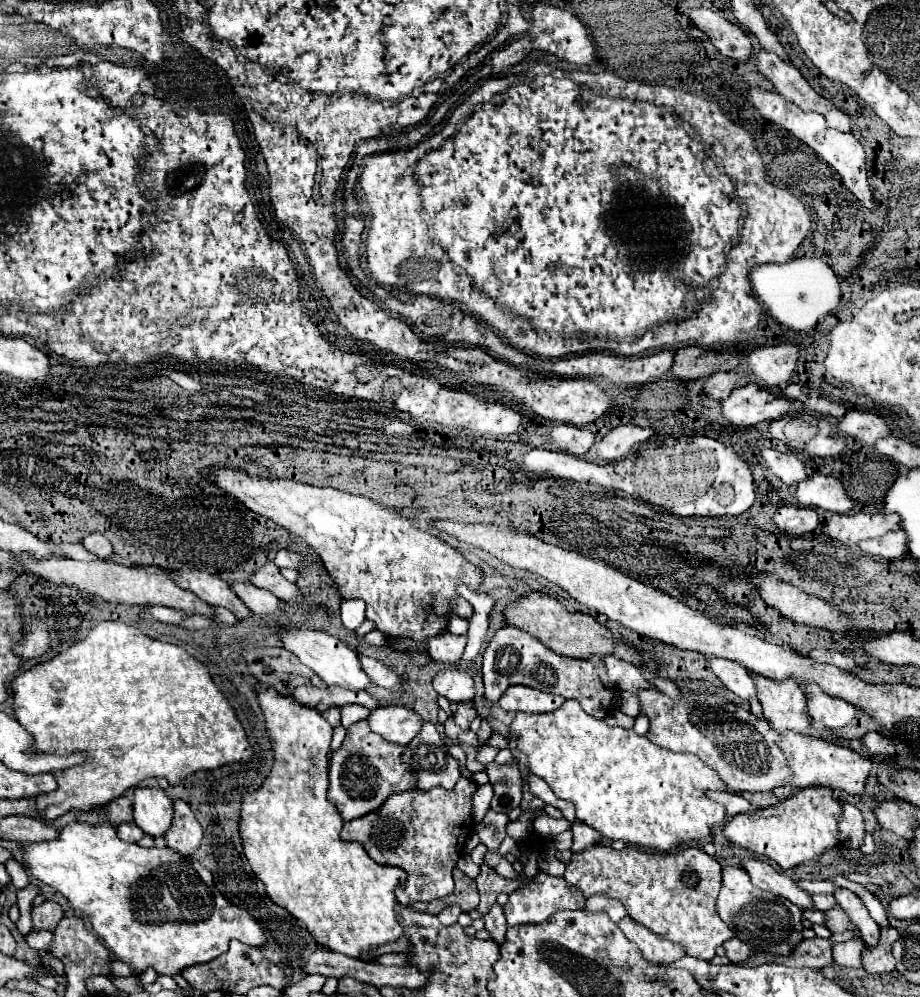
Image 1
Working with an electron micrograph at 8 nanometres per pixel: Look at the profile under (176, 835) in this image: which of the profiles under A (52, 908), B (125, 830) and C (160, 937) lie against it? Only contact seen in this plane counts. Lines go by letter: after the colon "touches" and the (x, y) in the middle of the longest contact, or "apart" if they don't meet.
A: apart
B: apart
C: touches (175, 851)

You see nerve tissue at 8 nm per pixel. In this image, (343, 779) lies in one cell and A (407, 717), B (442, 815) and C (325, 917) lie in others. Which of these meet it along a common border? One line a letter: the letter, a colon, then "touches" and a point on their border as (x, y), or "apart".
A: touches (382, 736)
B: touches (382, 804)
C: touches (328, 788)

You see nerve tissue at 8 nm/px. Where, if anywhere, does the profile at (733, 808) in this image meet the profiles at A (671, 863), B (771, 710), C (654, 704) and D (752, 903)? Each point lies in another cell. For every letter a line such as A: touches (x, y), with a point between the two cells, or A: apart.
A: apart
B: apart
C: touches (732, 792)
D: apart

